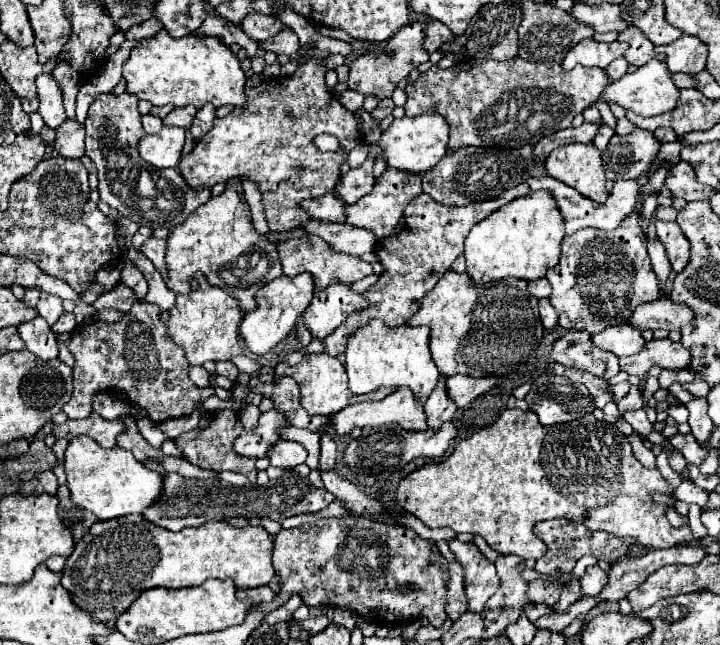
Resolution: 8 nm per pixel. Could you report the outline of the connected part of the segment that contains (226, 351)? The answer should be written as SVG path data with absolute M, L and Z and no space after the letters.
M202 274L194 276L190 284L192 290L188 294L180 294L176 304L168 310L168 336L174 340L174 344L184 348L184 354L192 366L202 366L208 360L230 360L230 356L242 354L244 342L238 330L244 312L238 308L238 300L228 296L222 288L210 286Z

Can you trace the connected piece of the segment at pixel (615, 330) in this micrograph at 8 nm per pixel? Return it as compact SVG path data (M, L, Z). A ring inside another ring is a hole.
M628 324L604 328L602 332L592 336L592 342L598 348L602 348L606 352L612 352L616 356L638 354L644 348L644 344L646 344L646 340L642 338L642 332L638 328L628 326Z

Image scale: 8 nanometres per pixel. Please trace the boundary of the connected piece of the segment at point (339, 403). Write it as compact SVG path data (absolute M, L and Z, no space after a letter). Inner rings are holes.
M310 354L310 356L304 356L296 366L290 366L286 362L278 364L276 366L276 372L274 372L276 378L280 376L290 376L296 380L296 384L300 386L300 404L302 408L314 416L314 414L322 414L322 416L328 416L328 414L334 414L350 404L356 404L356 402L366 402L366 400L382 400L386 398L392 390L396 388L378 388L378 392L372 392L372 394L362 394L362 396L356 396L352 392L348 392L348 386L346 386L346 376L344 376L344 368L340 366L340 362L328 354Z

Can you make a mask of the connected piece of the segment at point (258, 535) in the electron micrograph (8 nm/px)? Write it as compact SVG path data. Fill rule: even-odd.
M140 514L118 520L102 520L68 556L62 570L62 586L70 592L78 608L90 612L94 620L114 622L144 590L154 586L184 588L200 586L208 578L230 578L236 588L266 586L274 576L270 566L274 538L262 528L246 524L234 528L228 522L210 520L196 528L170 532L148 524ZM154 540L154 558L152 558Z

